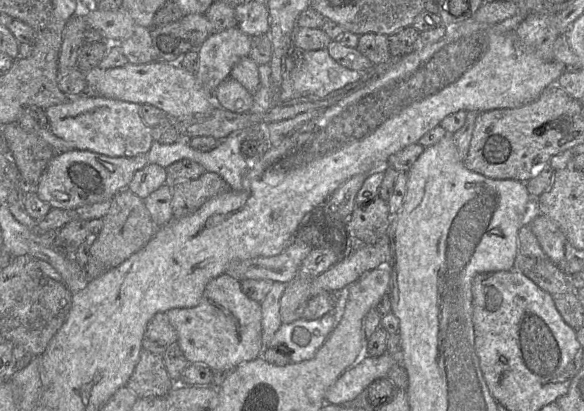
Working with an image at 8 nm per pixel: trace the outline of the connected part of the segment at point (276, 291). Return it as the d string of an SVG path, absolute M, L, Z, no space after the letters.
M274 282L265 299L261 304L261 342L263 344L263 350L267 347L267 344L271 341L274 334L281 326L280 317L280 300L285 291L287 284L280 282Z

